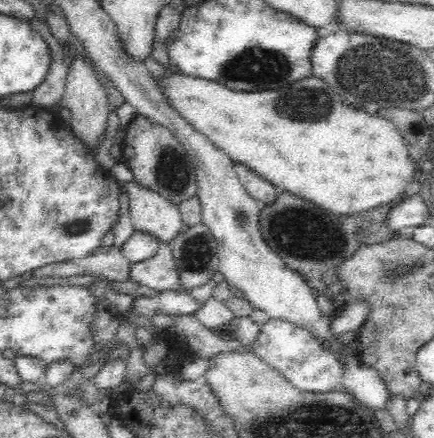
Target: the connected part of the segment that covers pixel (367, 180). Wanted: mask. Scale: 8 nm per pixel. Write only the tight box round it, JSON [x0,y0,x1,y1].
[156,69,417,216]

